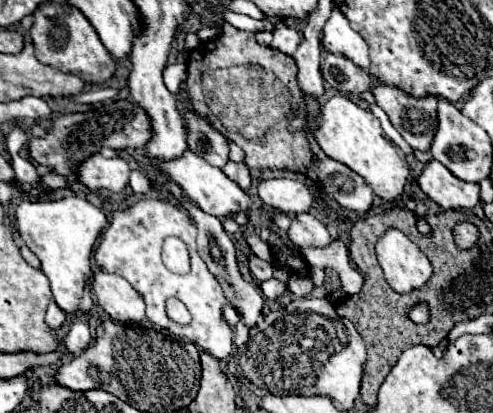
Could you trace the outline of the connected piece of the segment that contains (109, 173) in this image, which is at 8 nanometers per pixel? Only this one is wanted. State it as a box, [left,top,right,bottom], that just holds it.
[79,153,131,191]

